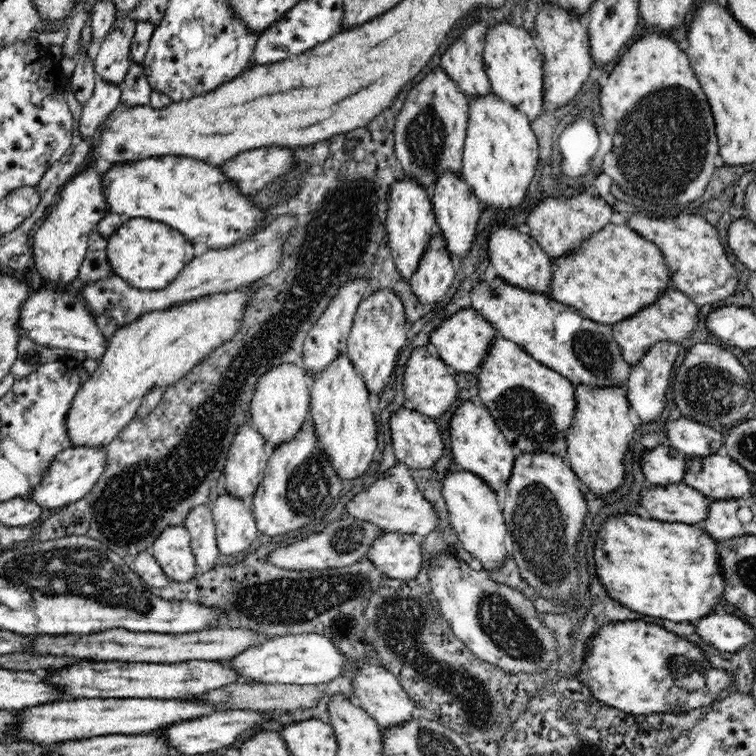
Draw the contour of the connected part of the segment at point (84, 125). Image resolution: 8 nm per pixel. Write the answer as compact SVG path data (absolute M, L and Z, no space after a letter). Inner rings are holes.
M99 76L95 80L95 89L88 102L81 106L78 129L83 140L92 147L92 142L107 116L120 104L120 87L106 83Z

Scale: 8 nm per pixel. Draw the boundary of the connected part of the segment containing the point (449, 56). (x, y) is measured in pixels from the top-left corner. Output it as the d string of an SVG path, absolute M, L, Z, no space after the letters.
M471 22L441 57L440 67L464 93L468 104L472 99L491 93L483 63L483 48L488 25Z

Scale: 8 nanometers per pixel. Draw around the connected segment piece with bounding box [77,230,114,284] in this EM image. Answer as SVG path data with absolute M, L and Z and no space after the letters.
M97 230L92 231L90 233L88 252L77 276L85 284L94 284L100 279L114 275L112 267L108 262L106 248L106 238Z

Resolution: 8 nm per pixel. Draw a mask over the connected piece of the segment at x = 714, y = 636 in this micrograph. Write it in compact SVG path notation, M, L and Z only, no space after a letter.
M715 611L701 618L694 626L704 642L731 655L755 641L755 628L735 614L718 615Z

